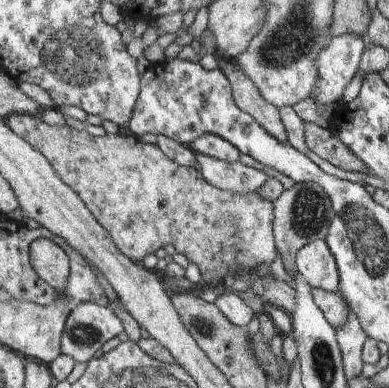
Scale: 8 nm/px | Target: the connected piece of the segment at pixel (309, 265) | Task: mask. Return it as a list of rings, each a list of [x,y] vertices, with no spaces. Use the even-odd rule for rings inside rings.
[[[316,240],[296,252],[296,267],[299,276],[310,287],[332,293],[339,290],[339,273],[336,260],[325,240]]]

